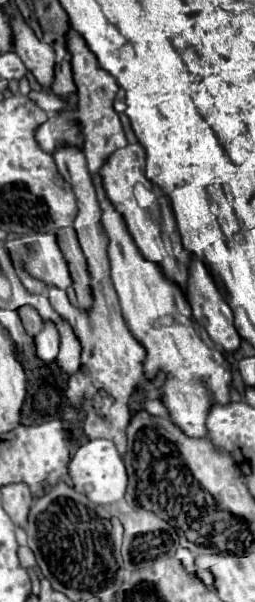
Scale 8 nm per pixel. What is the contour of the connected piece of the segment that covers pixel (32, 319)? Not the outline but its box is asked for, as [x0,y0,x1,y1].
[17,306,43,336]

